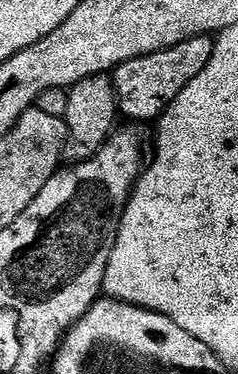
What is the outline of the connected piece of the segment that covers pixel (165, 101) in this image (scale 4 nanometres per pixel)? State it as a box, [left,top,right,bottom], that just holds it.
[113,34,215,123]

